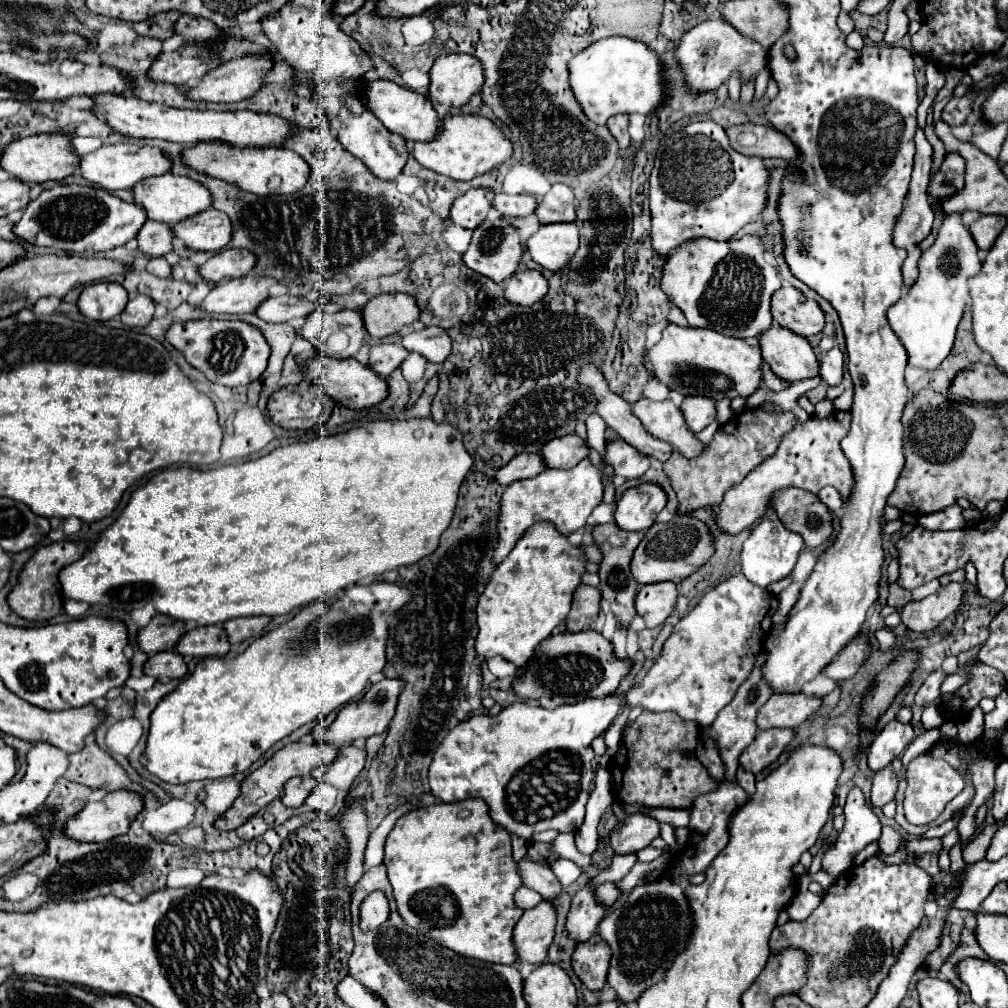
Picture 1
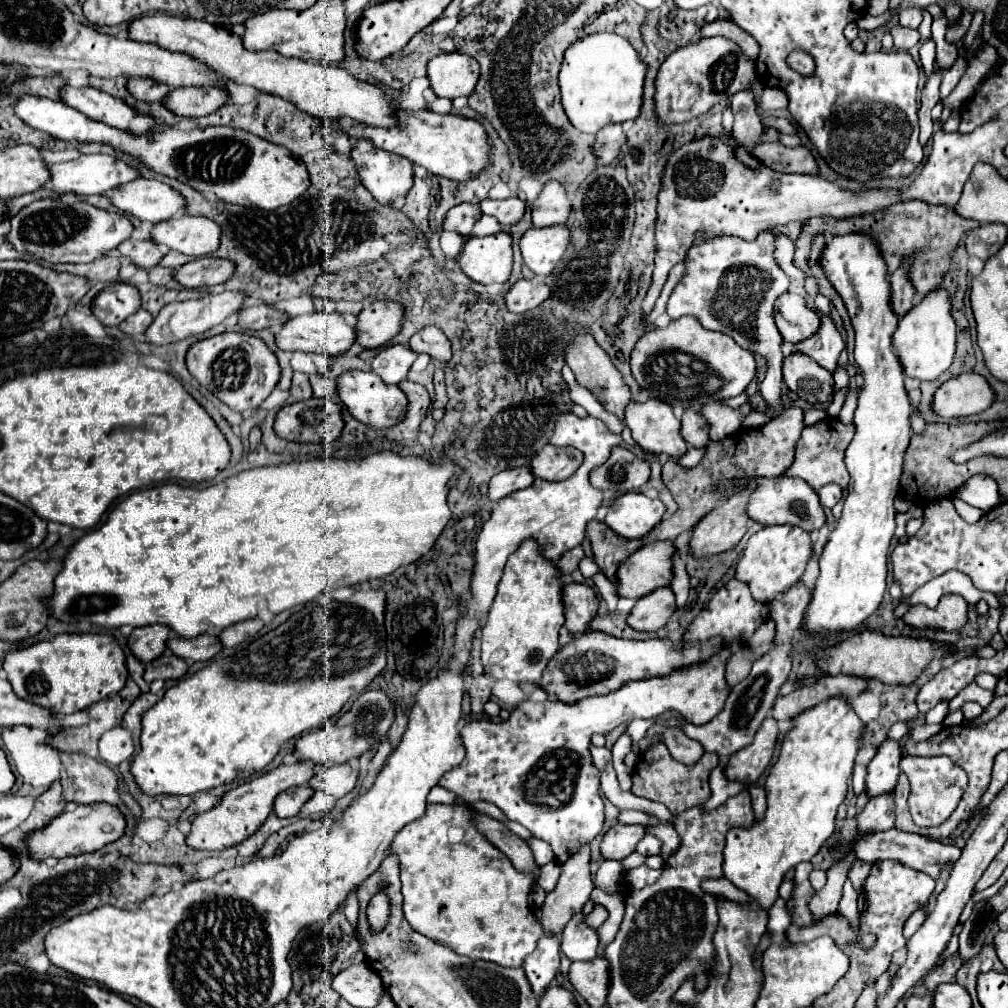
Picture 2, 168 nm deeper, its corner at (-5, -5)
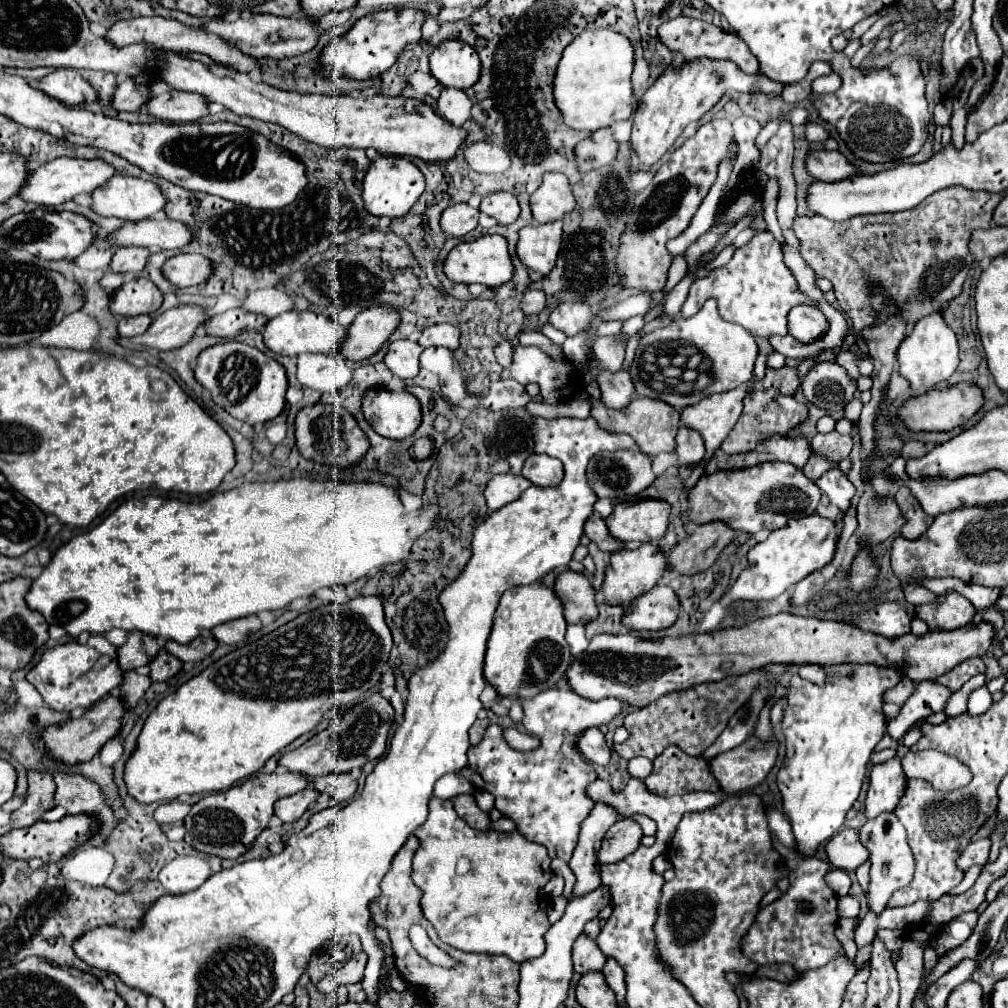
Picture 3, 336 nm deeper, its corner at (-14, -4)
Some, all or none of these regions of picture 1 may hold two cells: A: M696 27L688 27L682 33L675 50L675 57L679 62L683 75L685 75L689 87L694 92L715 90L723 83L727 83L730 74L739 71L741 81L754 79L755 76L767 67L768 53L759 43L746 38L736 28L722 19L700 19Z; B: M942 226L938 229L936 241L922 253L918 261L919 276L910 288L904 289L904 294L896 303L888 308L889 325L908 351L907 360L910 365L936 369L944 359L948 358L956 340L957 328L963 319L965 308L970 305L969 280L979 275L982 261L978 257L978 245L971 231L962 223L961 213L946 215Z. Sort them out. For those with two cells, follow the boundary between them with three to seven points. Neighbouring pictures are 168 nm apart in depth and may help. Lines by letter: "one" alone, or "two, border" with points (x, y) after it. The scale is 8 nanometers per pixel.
A: one
B: one

